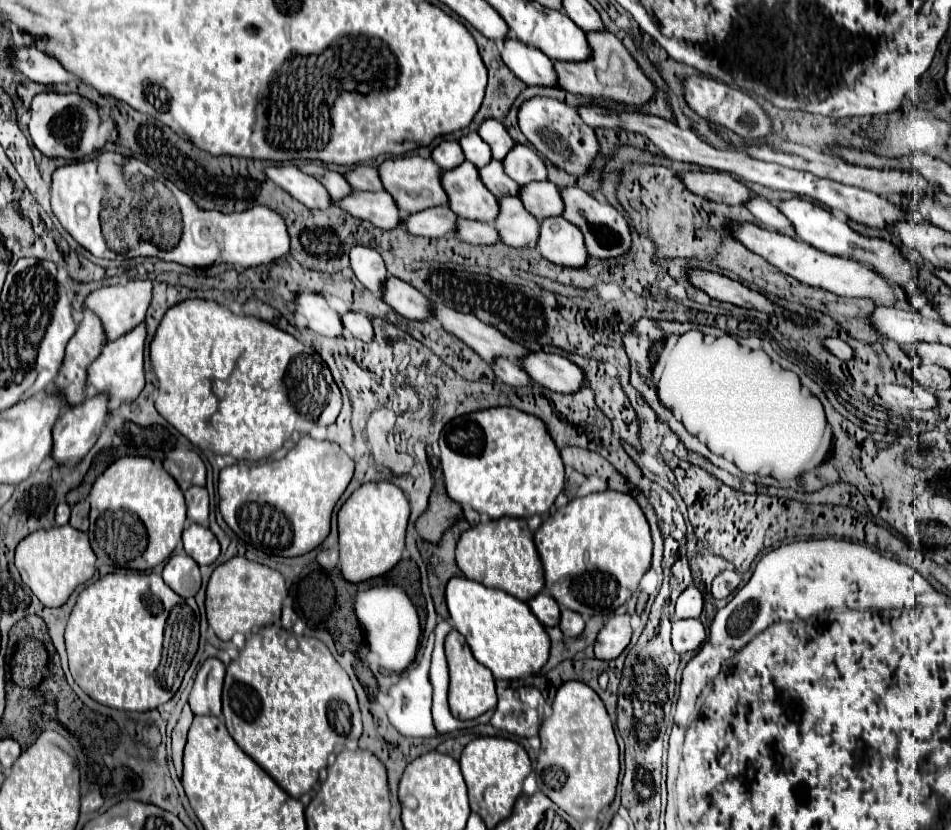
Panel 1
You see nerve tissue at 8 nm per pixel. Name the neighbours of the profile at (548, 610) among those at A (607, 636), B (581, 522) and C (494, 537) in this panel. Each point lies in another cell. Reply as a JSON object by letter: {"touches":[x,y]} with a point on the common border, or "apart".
{"A":"apart","B":{"touches":[555,600]},"C":{"touches":[533,596]}}

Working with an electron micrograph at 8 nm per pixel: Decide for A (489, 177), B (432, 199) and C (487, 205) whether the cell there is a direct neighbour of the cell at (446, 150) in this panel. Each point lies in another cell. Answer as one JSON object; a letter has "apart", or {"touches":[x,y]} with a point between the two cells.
{"A":"apart","B":{"touches":[436,163]},"C":{"touches":[455,166]}}

